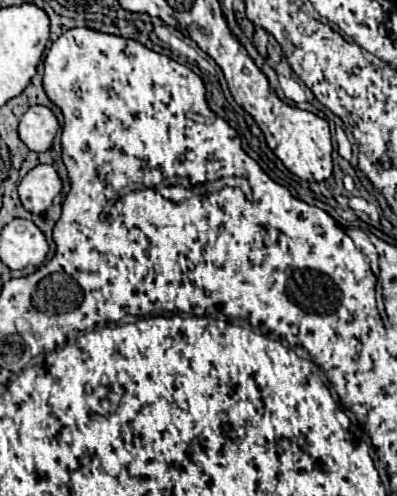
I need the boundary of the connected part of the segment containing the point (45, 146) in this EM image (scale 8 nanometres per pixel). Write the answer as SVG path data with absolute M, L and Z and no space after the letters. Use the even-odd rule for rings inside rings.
M31 106L19 122L19 136L33 152L47 152L57 130L59 122L47 106Z

